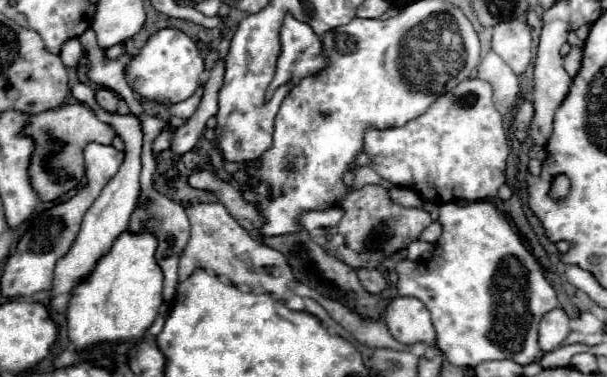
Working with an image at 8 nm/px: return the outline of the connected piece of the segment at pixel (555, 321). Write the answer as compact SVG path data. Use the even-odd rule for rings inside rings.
M551 310L543 316L539 328L539 346L543 352L551 352L561 346L561 342L571 332L569 316L563 310Z

